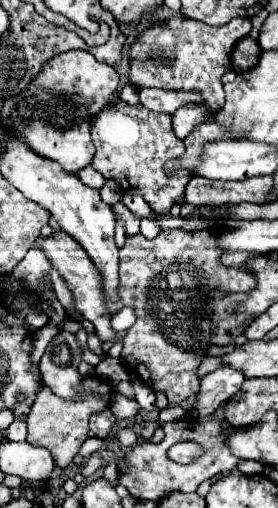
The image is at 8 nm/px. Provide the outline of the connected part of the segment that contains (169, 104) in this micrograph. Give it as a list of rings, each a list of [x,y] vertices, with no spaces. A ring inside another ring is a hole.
[[[139,89],[141,105],[157,113],[173,114],[177,107],[183,107],[187,103],[203,103],[201,95],[197,93],[185,93],[185,91],[165,91],[165,89]]]

